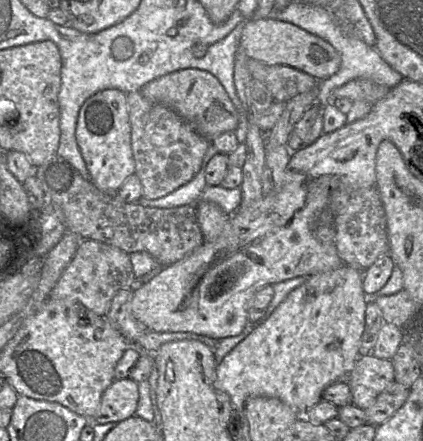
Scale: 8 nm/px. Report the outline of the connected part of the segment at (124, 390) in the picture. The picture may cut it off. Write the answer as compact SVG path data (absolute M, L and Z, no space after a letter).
M127 377L115 379L103 392L100 407L92 423L121 422L135 415L139 401L138 383Z

